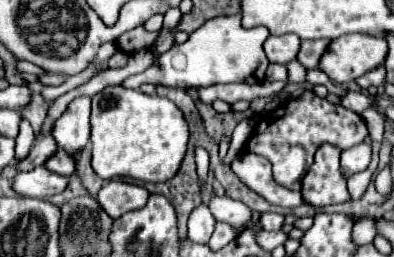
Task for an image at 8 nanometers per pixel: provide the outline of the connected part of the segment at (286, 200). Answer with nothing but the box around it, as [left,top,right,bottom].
[231,151,303,205]

